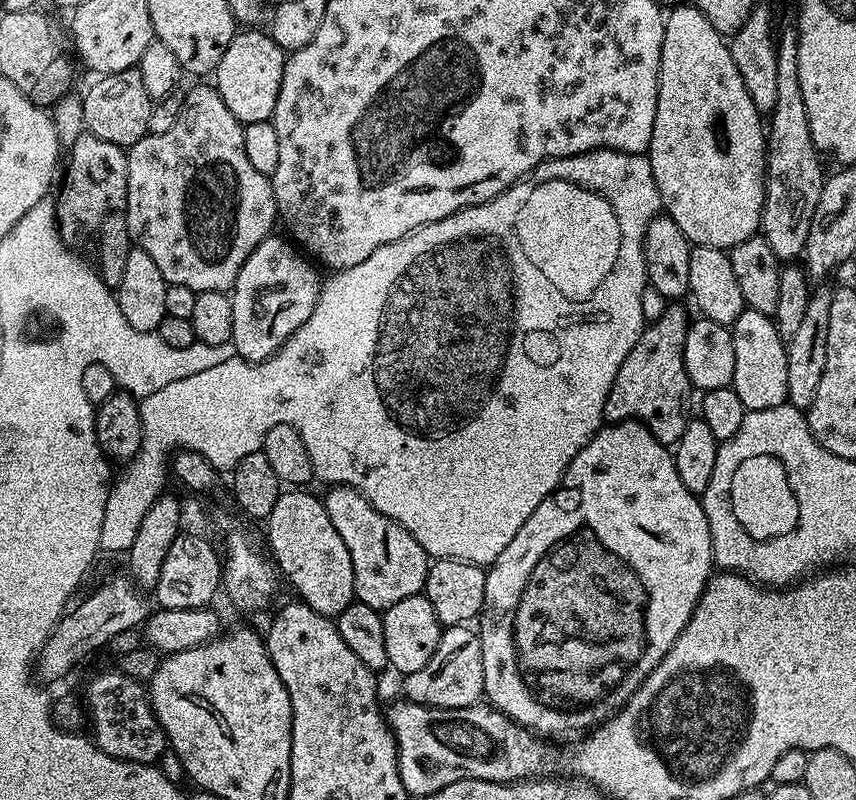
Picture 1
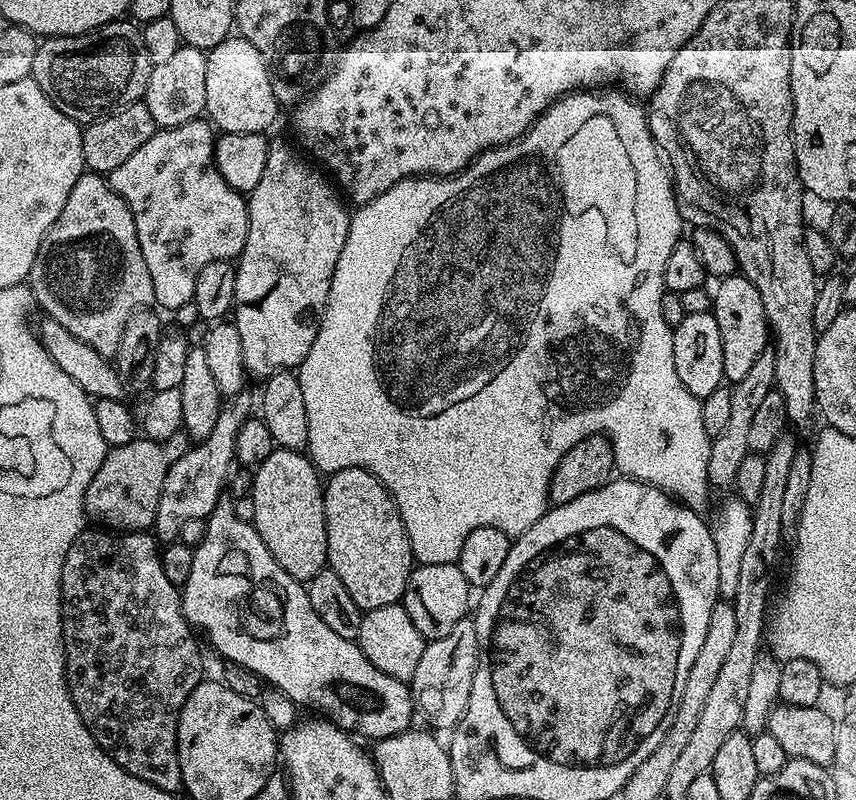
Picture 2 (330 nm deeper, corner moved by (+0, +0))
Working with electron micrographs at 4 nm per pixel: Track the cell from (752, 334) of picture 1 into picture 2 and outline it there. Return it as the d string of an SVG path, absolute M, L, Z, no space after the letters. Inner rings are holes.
M743 274L723 277L714 288L712 317L718 322L718 334L722 334L722 370L729 385L742 382L754 366L758 354L770 344L770 329L766 318L766 306L762 306L762 294Z

